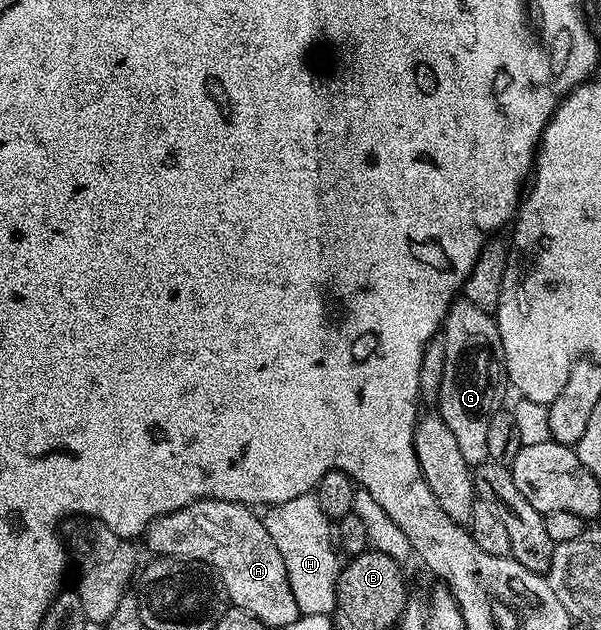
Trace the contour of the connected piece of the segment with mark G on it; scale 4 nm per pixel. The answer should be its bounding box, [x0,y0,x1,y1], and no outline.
[435,300,507,468]

